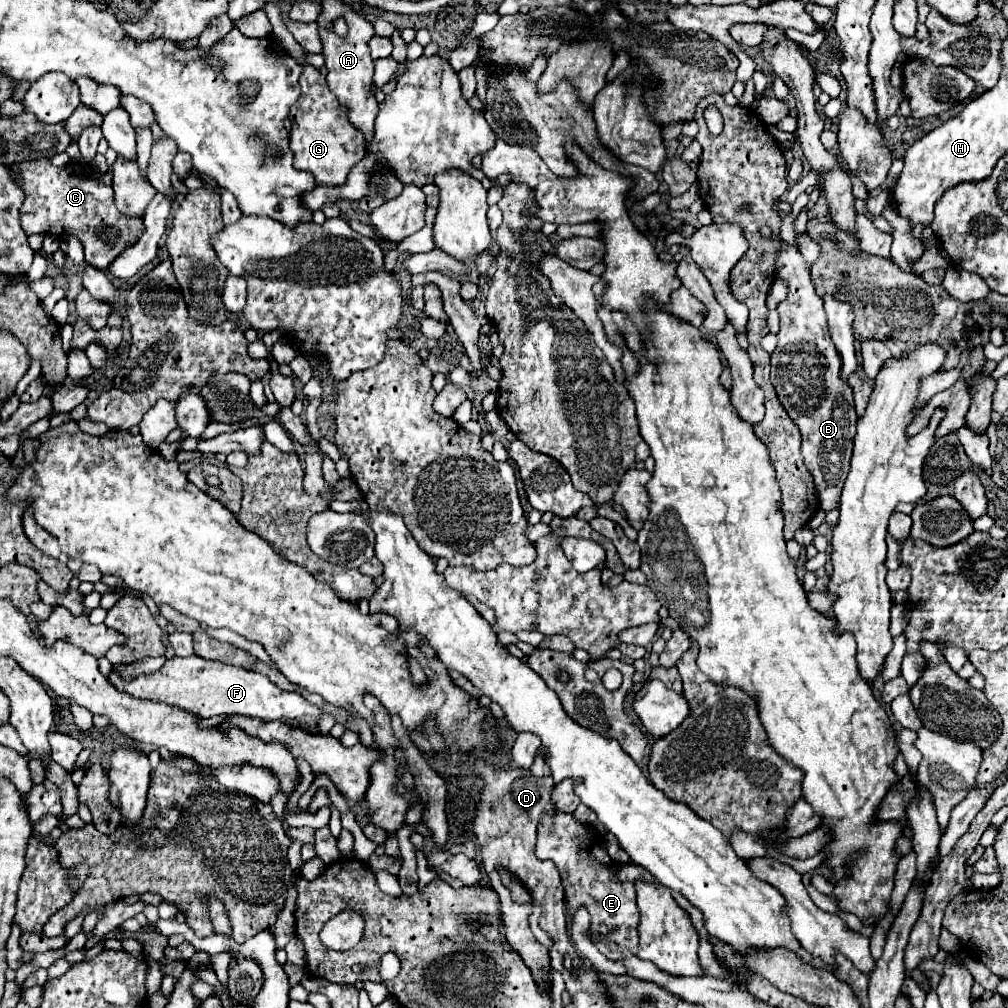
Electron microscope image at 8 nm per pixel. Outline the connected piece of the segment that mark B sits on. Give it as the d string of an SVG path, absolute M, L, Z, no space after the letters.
M788 243L782 245L776 275L788 281L790 293L776 309L780 313L780 333L778 347L772 353L770 379L782 407L802 433L804 465L814 477L822 509L828 511L838 507L842 483L850 469L850 447L854 445L854 423L858 419L852 389L840 375L842 359L838 359L838 351L834 351L826 327L822 297L814 291L810 269L796 247Z

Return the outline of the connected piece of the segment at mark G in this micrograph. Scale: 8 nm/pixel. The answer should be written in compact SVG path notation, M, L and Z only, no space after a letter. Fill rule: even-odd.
M266 3L264 11L274 27L274 39L278 41L278 45L304 65L302 67L304 71L300 75L300 97L290 107L290 121L292 121L290 149L294 153L294 167L300 171L310 171L318 185L342 185L346 183L350 169L358 163L358 159L364 157L366 139L350 123L350 119L346 119L348 111L338 103L336 95L328 89L326 77L316 67L306 63L304 47L296 43L296 39L290 35L284 21L280 19L282 9L274 3Z

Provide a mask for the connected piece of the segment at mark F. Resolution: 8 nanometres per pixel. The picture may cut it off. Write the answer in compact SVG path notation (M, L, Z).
M174 655L166 659L166 663L158 671L142 673L130 681L120 677L116 671L110 671L110 683L118 691L126 691L132 697L164 701L180 709L194 711L196 715L202 717L248 715L248 717L260 717L264 721L276 721L286 717L286 719L300 719L302 723L316 723L320 715L320 709L310 705L302 695L282 691L258 671L246 671L226 663L206 661L198 655L190 655L190 657Z

